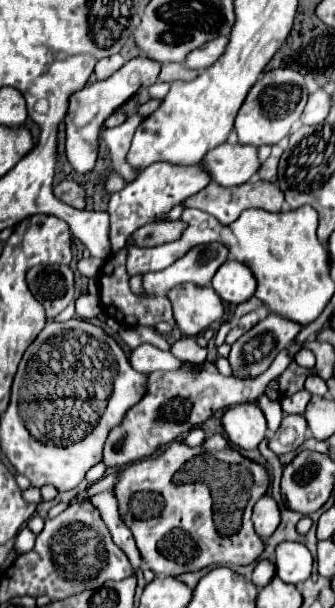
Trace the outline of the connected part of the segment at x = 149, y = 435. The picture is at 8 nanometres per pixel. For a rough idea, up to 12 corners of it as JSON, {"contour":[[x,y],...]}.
{"contour":[[282,350],[256,378],[213,361],[148,376],[148,390],[110,430],[102,462],[128,466],[254,402],[290,364]]}

